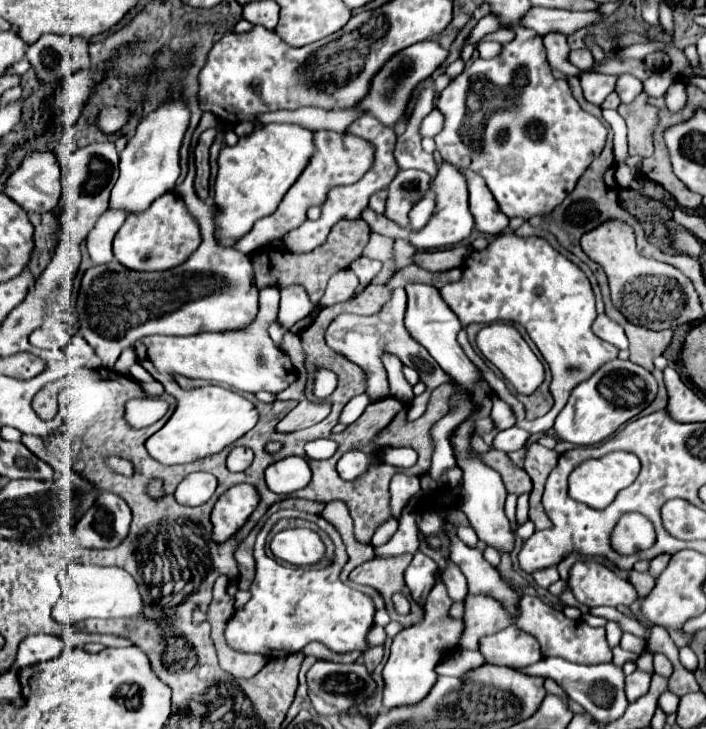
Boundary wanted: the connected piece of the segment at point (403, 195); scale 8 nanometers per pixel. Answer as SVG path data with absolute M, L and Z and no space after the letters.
M409 169L399 171L391 185L387 187L387 203L385 203L385 217L395 221L397 225L409 225L407 213L417 203L423 193L429 189L429 175L425 171Z

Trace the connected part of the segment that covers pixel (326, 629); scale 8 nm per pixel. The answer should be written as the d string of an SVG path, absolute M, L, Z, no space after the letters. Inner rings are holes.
M281 509L273 513L259 531L255 539L253 557L255 557L255 579L249 585L251 599L243 607L235 609L233 617L229 617L225 623L225 641L229 643L231 649L241 653L259 653L267 659L299 653L311 641L321 641L337 653L367 649L365 635L373 625L375 605L367 595L339 581L339 571L349 557L339 531L331 523L327 523L321 515L311 515L297 509ZM283 517L301 517L307 521L315 521L323 531L327 531L331 541L335 543L335 559L327 569L285 567L265 555L265 529L271 529L275 521Z

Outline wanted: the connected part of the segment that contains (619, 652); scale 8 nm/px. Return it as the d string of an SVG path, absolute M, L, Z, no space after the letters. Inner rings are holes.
M615 647L615 649L613 649L613 663L615 663L615 665L621 665L621 667L623 667L627 661L637 661L637 657L639 657L639 655L629 653L629 651L623 651L621 647Z

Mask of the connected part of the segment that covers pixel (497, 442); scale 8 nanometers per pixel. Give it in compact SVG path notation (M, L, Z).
M511 427L511 429L505 429L505 431L499 431L493 439L493 449L497 451L505 451L505 453L511 453L511 451L517 451L521 447L525 447L529 439L529 433L519 429L519 427Z

